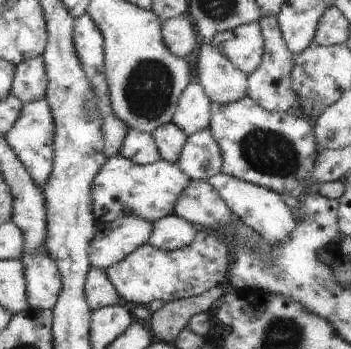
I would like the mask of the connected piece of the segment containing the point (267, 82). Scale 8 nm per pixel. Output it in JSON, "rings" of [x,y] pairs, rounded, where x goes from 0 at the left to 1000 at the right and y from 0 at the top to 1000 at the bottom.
{"rings":[[[744,46],[732,69],[749,115],[749,152],[738,186],[701,215],[701,275],[764,321],[818,321],[849,307],[849,284],[826,252],[826,203],[838,192],[838,160],[806,123],[786,46]]]}

